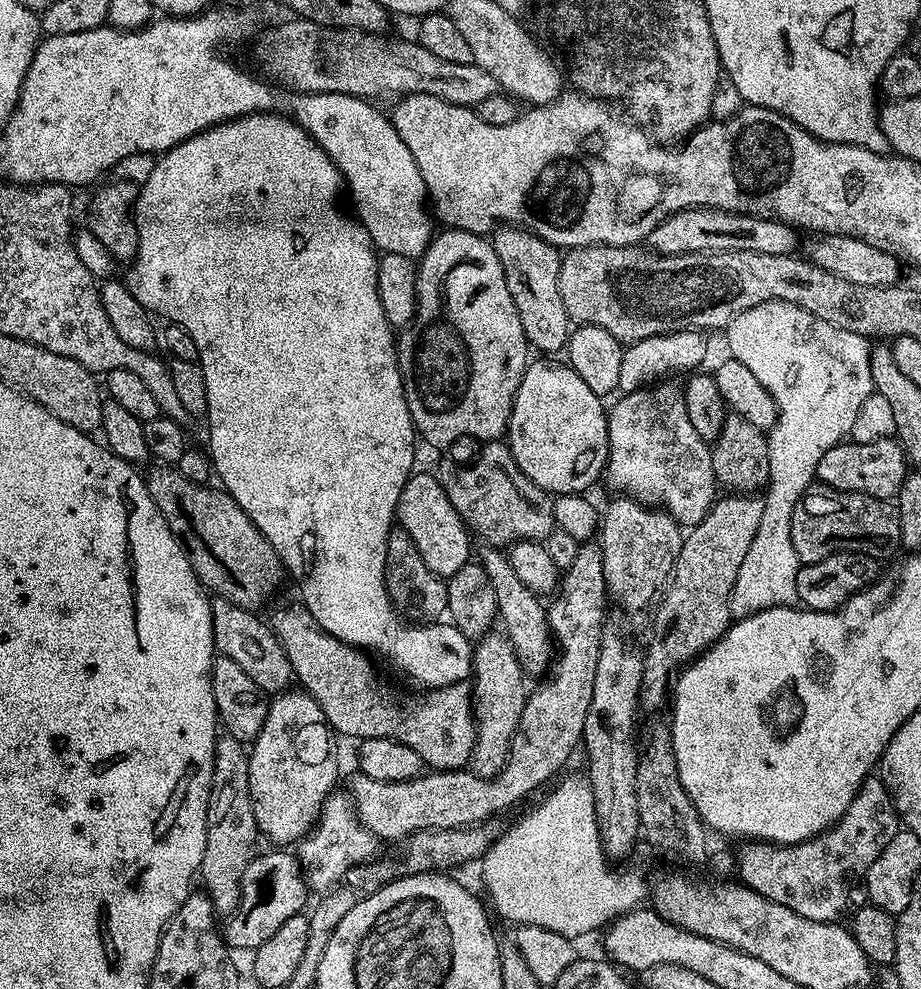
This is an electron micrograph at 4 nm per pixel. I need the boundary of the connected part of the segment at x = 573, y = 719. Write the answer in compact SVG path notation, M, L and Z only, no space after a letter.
M584 542L581 543L578 555L574 557L574 562L570 567L563 569L560 582L558 585L558 591L551 597L550 603L547 605L548 610L548 625L552 631L552 639L555 647L558 651L554 656L554 667L551 669L550 675L547 678L541 679L537 688L533 687L528 693L528 700L524 703L524 709L520 715L520 724L516 727L516 733L512 736L512 745L510 746L510 754L508 755L508 765L497 774L497 776L491 778L485 778L483 776L476 775L471 770L432 770L427 774L421 775L414 780L399 780L398 782L390 782L389 780L375 780L369 776L363 774L356 774L356 777L352 780L352 788L350 787L350 795L352 798L352 804L356 808L356 816L361 822L367 826L367 828L377 836L381 841L384 840L400 840L405 838L411 838L418 832L430 832L433 830L439 830L441 828L470 828L478 824L483 824L489 818L496 818L499 812L504 812L507 808L515 806L519 800L524 800L531 794L535 788L540 788L568 759L572 756L572 751L577 747L581 747L584 739L584 727L586 726L586 714L590 710L590 698L594 694L594 674L598 670L598 654L600 653L600 647L602 646L602 634L604 633L604 626L606 623L606 617L604 617L604 607L610 604L610 597L608 595L608 587L606 586L606 578L604 577L604 550L596 542Z

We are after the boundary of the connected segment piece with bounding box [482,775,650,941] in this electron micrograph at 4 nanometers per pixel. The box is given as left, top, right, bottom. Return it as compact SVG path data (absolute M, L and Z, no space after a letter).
M583 775L580 776L566 777L509 832L501 831L482 857L484 884L502 919L513 920L516 926L529 924L545 927L570 941L575 941L576 936L588 936L596 931L599 933L605 926L611 925L617 916L643 905L650 896L650 884L644 881L642 873L611 872L608 869L610 856L600 838L592 785Z

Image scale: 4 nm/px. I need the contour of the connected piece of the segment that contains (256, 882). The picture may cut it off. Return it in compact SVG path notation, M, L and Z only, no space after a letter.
M272 850L252 857L246 866L244 881L240 887L240 905L222 924L222 935L229 949L260 948L278 926L288 918L294 918L305 911L304 903L310 897L310 889L305 881L297 857L288 850Z

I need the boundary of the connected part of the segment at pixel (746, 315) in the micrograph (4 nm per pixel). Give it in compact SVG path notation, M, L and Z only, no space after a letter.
M785 300L762 302L738 314L729 322L726 335L728 348L732 351L729 352L731 359L747 366L754 373L754 378L766 386L776 403L776 424L767 433L769 473L773 477L781 476L784 480L811 481L815 477L818 462L822 462L822 454L851 433L854 418L858 418L858 410L862 410L862 402L873 395L869 337L830 326L830 322L806 319L805 313Z

